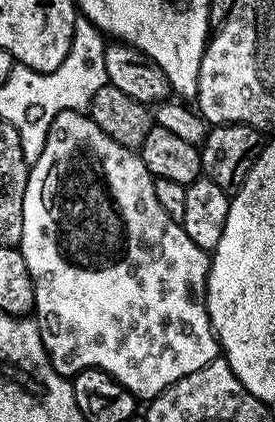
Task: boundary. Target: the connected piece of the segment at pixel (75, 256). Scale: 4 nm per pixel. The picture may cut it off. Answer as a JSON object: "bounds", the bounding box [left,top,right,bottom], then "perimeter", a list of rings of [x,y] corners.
{"bounds":[18,111,218,400],"perimeter":[[[63,111],[54,120],[46,136],[42,156],[30,166],[28,172],[26,196],[22,200],[22,236],[18,247],[26,260],[26,268],[30,268],[36,301],[34,321],[40,328],[42,344],[52,367],[65,376],[74,376],[83,370],[101,370],[114,376],[114,380],[121,382],[137,400],[157,398],[163,390],[182,380],[182,376],[190,376],[190,372],[206,368],[206,364],[218,357],[218,339],[208,315],[209,251],[198,248],[198,244],[186,236],[184,227],[166,216],[162,204],[158,204],[158,196],[154,196],[152,180],[151,172],[137,151],[122,148],[122,144],[110,140],[110,136],[106,136],[106,132],[102,132],[102,128],[98,128],[98,124],[94,124],[87,113]]]}

